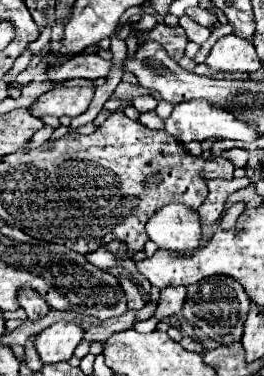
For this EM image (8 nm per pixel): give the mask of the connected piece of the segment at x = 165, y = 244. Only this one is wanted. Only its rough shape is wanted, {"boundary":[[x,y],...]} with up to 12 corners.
{"boundary":[[171,202],[151,216],[159,248],[189,254],[201,240],[199,214]]}

